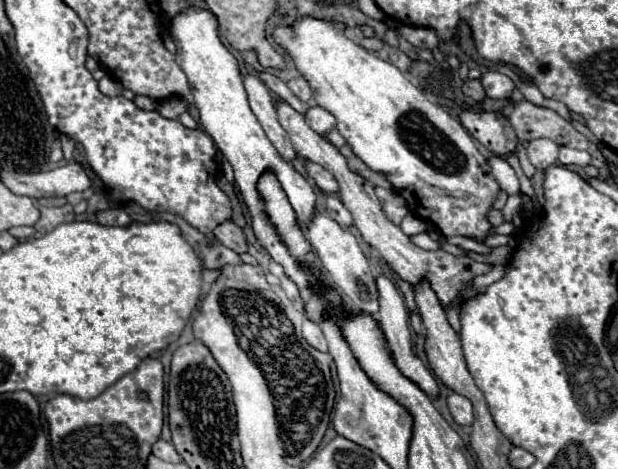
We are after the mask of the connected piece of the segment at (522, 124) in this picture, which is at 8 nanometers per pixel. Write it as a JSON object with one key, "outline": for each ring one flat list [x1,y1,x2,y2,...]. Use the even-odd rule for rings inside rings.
{"outline":[[529,101,517,103,509,121,519,135,519,141,523,141,523,143,547,137,547,139,555,141,557,145,565,145,565,147,573,147,573,149,589,147,589,141,569,121,565,121,551,109,537,107]]}

